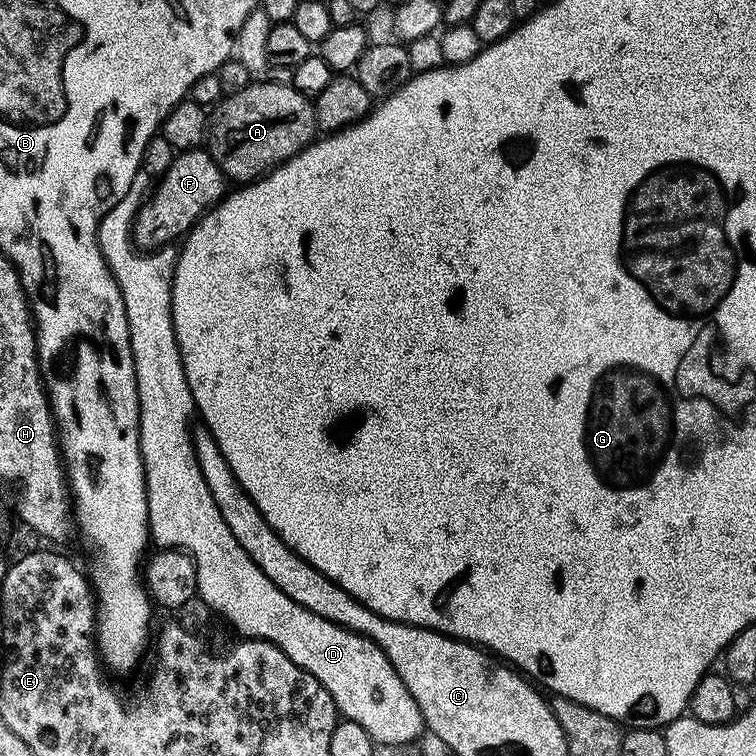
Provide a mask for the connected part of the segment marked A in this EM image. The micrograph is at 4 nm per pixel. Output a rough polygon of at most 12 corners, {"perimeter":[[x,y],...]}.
{"perimeter":[[250,82],[211,109],[206,151],[255,182],[317,139],[313,101]]}

